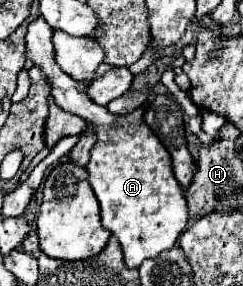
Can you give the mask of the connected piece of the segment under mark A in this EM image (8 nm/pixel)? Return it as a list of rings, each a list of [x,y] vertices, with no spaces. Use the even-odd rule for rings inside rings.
[[[42,17],[34,19],[28,25],[28,31],[26,31],[26,59],[32,61],[34,67],[38,67],[42,73],[46,73],[46,79],[50,81],[50,87],[52,87],[54,103],[60,109],[72,111],[72,113],[80,115],[82,119],[94,123],[94,127],[96,127],[98,141],[94,143],[92,157],[90,157],[90,161],[86,165],[86,169],[90,173],[88,181],[90,181],[90,185],[92,185],[92,189],[96,193],[96,199],[100,203],[102,225],[108,231],[112,231],[112,235],[116,235],[116,239],[122,245],[126,267],[130,267],[130,269],[140,267],[144,259],[154,259],[164,249],[174,247],[180,233],[186,229],[188,207],[186,207],[184,191],[182,191],[182,187],[178,185],[178,181],[174,177],[170,153],[164,149],[160,139],[152,133],[152,129],[142,119],[144,107],[134,109],[132,113],[126,113],[126,115],[114,115],[106,107],[100,107],[94,101],[90,101],[90,97],[86,95],[86,85],[82,85],[80,81],[74,81],[66,73],[62,73],[62,69],[58,69],[58,65],[54,61],[54,49],[52,49],[52,29],[50,29],[50,25],[46,25],[46,21]]]

